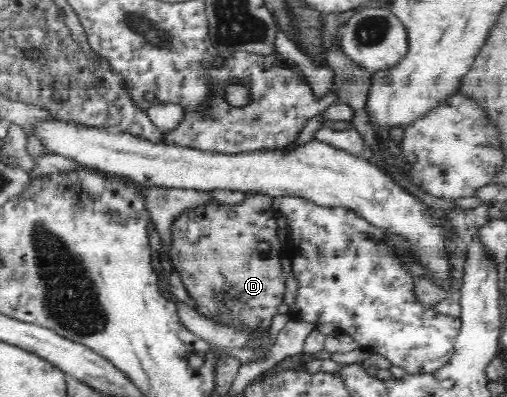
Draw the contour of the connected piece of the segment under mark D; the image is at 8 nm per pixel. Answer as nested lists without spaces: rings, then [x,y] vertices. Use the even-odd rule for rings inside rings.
[[[257,192],[232,206],[211,202],[183,213],[170,227],[173,266],[183,276],[183,284],[189,296],[195,298],[199,313],[209,316],[214,324],[249,331],[251,338],[267,336],[285,294],[287,275],[277,254],[280,241],[273,200]],[[259,242],[267,242],[269,250],[259,252]]]

